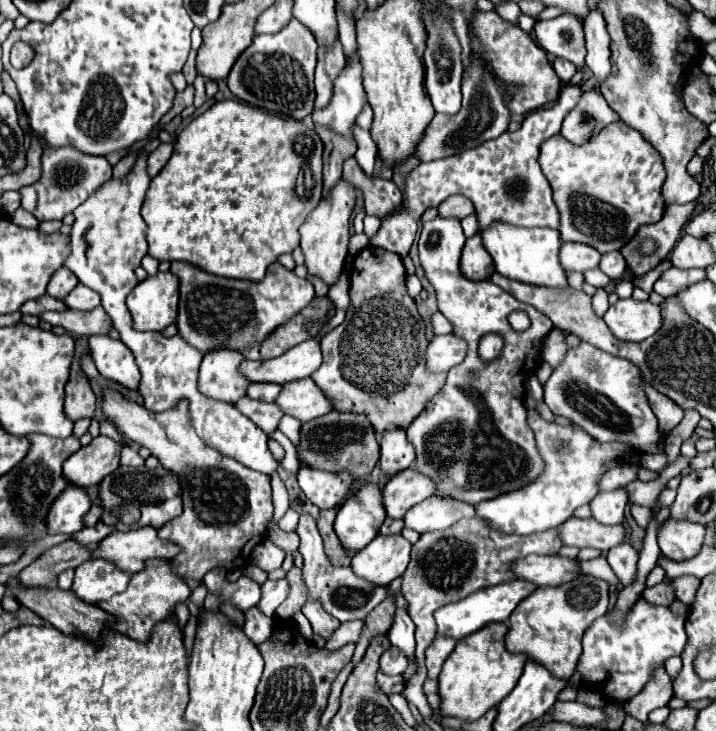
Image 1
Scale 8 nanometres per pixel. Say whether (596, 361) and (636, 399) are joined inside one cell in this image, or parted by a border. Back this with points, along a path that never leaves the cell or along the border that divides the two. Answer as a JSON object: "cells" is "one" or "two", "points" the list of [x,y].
{"cells":"one","points":[[613,384]]}

